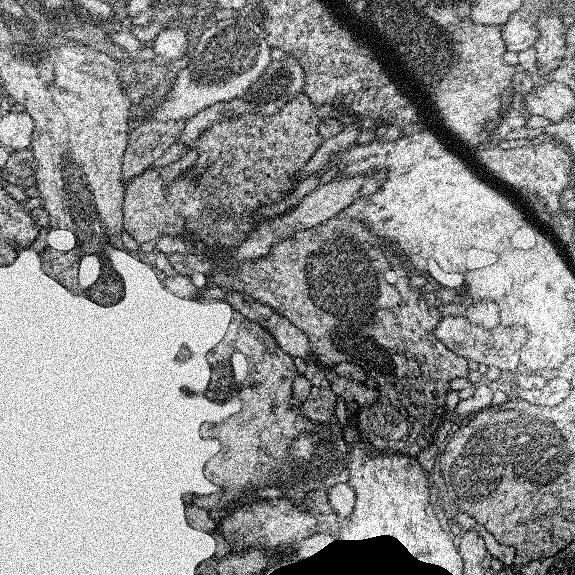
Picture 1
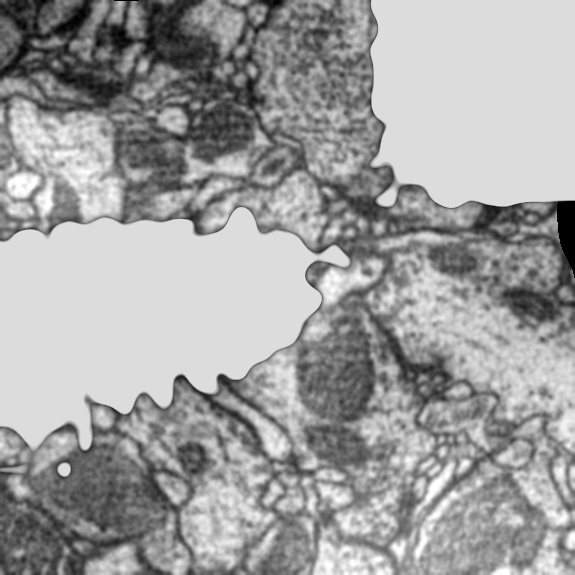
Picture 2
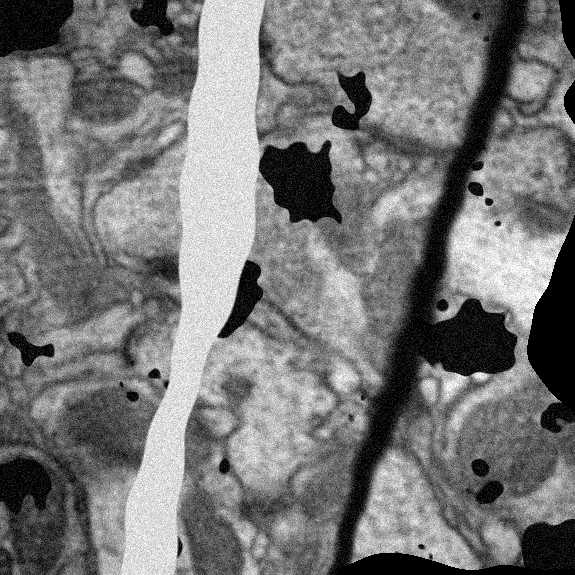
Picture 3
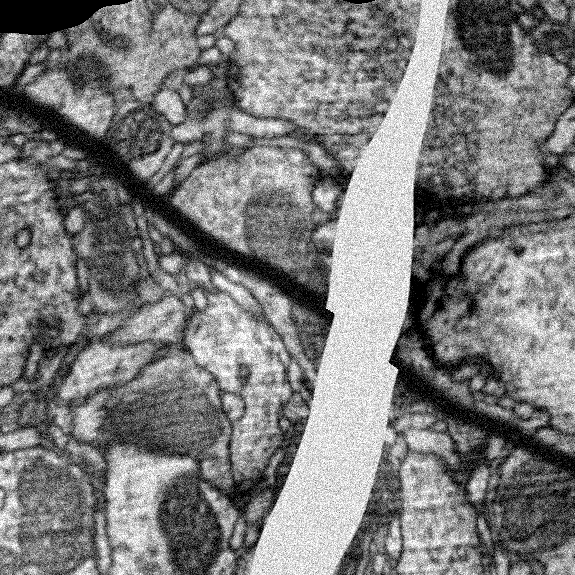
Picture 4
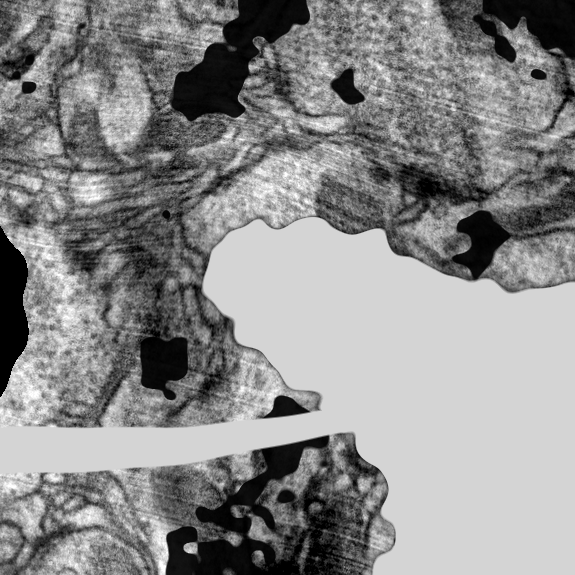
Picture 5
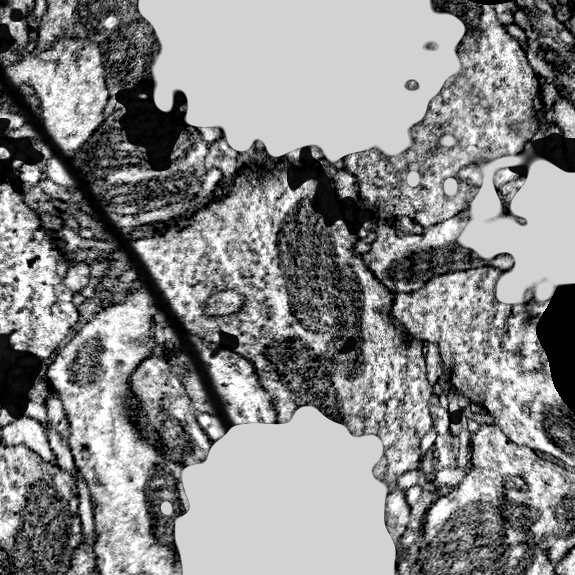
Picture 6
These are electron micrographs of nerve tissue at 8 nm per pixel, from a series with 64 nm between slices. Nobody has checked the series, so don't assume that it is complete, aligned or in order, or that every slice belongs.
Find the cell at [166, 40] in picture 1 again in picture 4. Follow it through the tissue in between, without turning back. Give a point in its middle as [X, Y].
[170, 103]

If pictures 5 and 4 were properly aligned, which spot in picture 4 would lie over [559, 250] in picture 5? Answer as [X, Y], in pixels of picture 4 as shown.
[544, 255]

